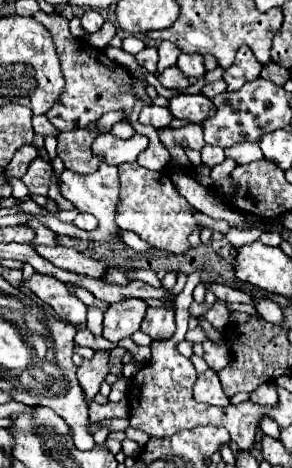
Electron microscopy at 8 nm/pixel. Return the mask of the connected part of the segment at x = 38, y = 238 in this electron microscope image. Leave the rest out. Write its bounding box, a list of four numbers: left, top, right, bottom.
[30,220,56,246]

